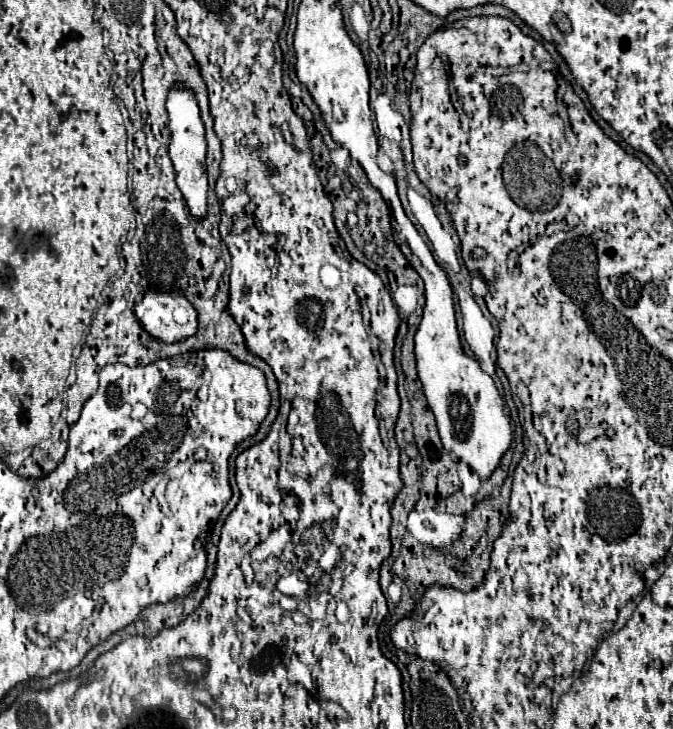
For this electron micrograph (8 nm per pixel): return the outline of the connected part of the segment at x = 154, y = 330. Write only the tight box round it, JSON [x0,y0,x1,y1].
[134,289,198,343]

